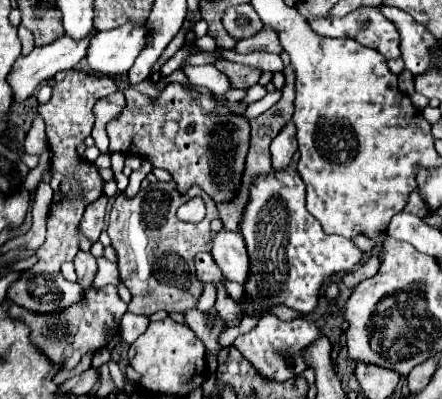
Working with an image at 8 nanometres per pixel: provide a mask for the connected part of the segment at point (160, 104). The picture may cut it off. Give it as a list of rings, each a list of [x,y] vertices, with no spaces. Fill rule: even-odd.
[[[177,82],[167,84],[157,98],[149,98],[133,86],[123,88],[123,94],[127,100],[125,108],[107,124],[111,152],[149,158],[155,168],[171,172],[179,192],[199,186],[217,204],[225,204],[235,198],[241,188],[245,158],[249,152],[249,120],[245,116],[235,114],[227,104],[215,104],[215,108],[205,114],[201,106],[195,104],[195,92]],[[167,120],[177,122],[181,126],[181,134],[167,138],[163,134],[163,124]]]

